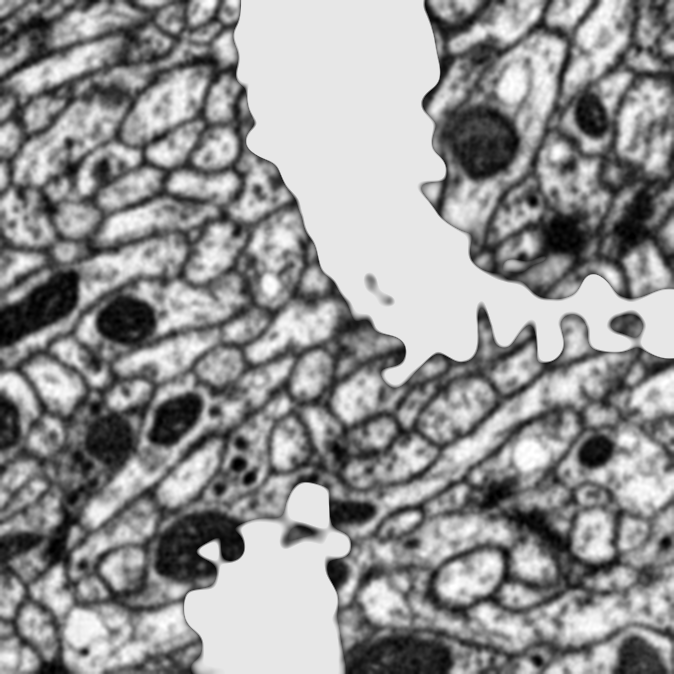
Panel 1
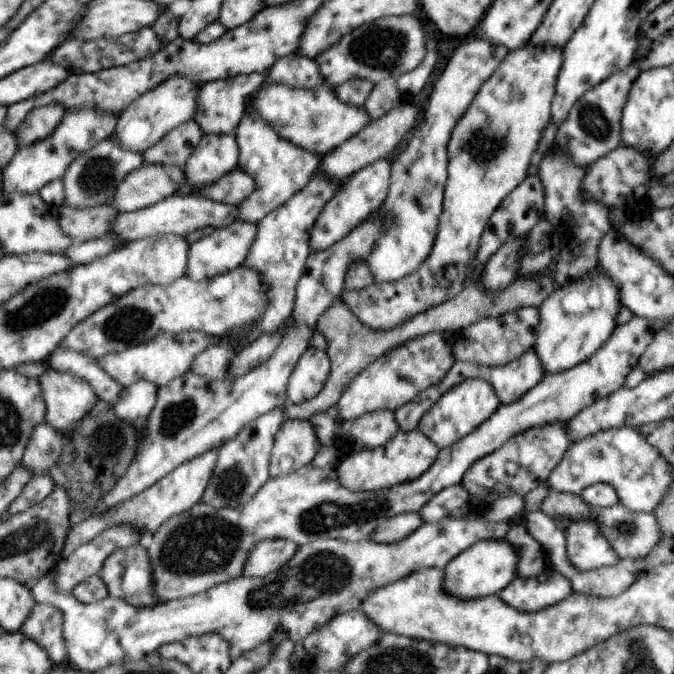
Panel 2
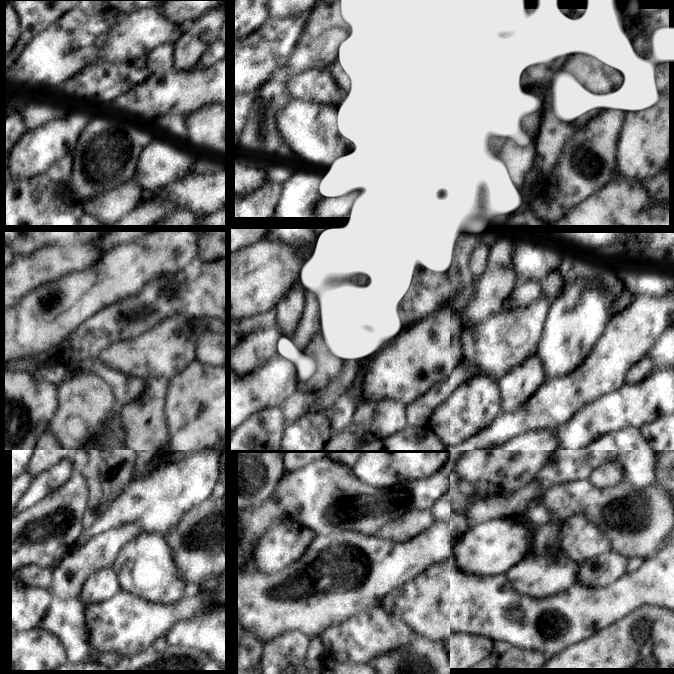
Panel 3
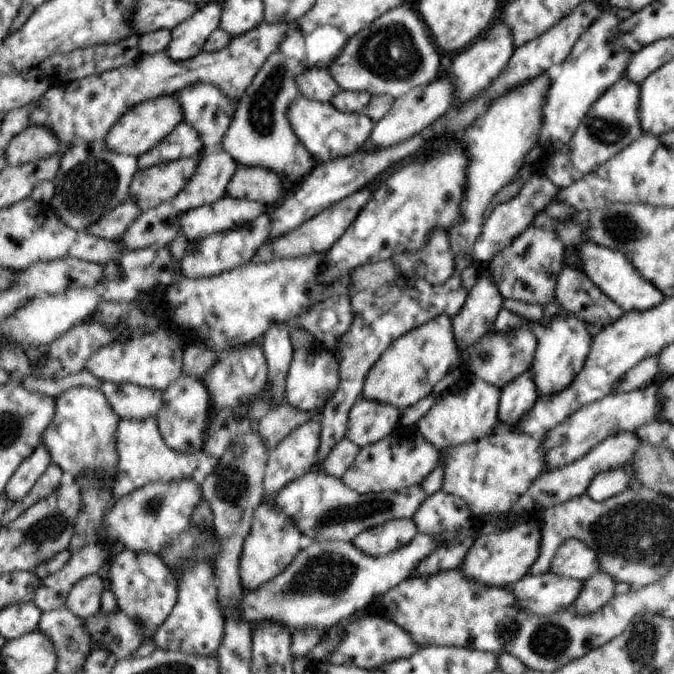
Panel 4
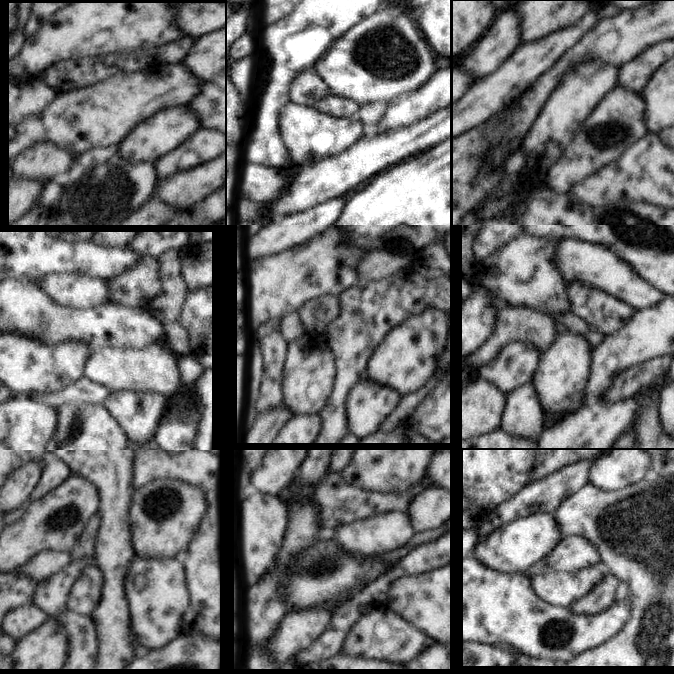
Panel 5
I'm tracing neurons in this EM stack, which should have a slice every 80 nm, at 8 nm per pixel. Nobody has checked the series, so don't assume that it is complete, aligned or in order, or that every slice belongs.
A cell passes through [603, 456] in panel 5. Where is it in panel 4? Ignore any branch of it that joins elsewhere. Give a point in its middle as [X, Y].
[608, 484]

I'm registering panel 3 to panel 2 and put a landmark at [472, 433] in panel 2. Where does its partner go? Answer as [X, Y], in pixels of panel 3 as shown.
[474, 434]

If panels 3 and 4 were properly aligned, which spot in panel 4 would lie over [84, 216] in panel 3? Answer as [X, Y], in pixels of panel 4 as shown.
[73, 234]

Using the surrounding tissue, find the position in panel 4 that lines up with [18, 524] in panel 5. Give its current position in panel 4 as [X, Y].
[16, 529]

